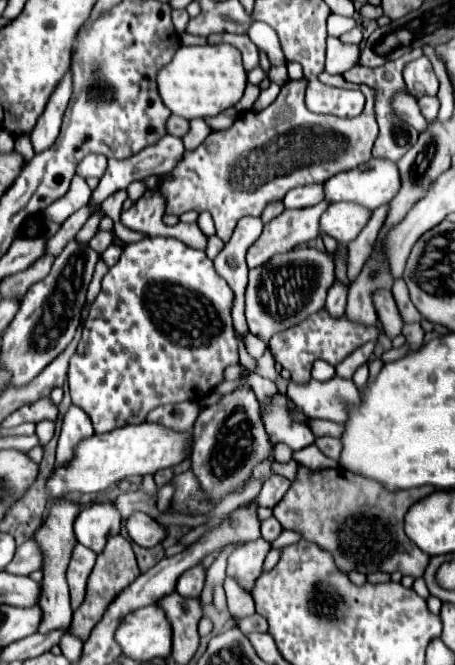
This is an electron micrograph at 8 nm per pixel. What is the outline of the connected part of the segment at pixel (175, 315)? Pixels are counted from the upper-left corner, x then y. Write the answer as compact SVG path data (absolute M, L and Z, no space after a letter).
M160 236L158 238L142 238L138 242L126 244L120 260L102 278L102 290L96 296L94 304L90 306L88 318L82 328L82 338L78 342L76 354L70 358L70 368L68 368L68 384L70 384L72 402L76 406L80 406L90 416L90 420L94 424L94 432L110 432L110 430L126 426L126 424L140 424L140 422L144 422L146 414L150 410L154 410L156 406L184 402L184 400L200 402L204 396L208 396L210 390L218 382L222 382L224 368L238 362L238 344L236 344L234 326L232 326L232 318L230 318L232 298L234 296L232 296L232 290L228 288L226 280L216 274L212 260L202 250L194 250L176 238L160 238Z

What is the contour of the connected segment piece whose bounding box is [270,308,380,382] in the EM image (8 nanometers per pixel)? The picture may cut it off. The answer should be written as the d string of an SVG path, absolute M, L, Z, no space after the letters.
M322 308L310 314L306 320L302 320L302 324L296 324L294 328L288 328L286 332L278 332L276 336L272 336L270 350L274 354L274 360L292 372L292 380L306 382L310 380L310 368L314 360L326 360L336 366L362 344L376 340L378 334L378 326L358 324L354 320L348 320L348 316L334 318L330 316L330 312L326 312L326 308Z

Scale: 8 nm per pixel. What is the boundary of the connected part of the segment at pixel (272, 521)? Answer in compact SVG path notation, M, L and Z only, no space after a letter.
M270 516L268 520L262 522L262 538L264 540L272 542L272 540L276 540L280 536L280 532L282 532L282 526L280 526L280 522L274 516Z

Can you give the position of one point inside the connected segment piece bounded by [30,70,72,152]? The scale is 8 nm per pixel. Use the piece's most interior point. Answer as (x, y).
(46, 130)

